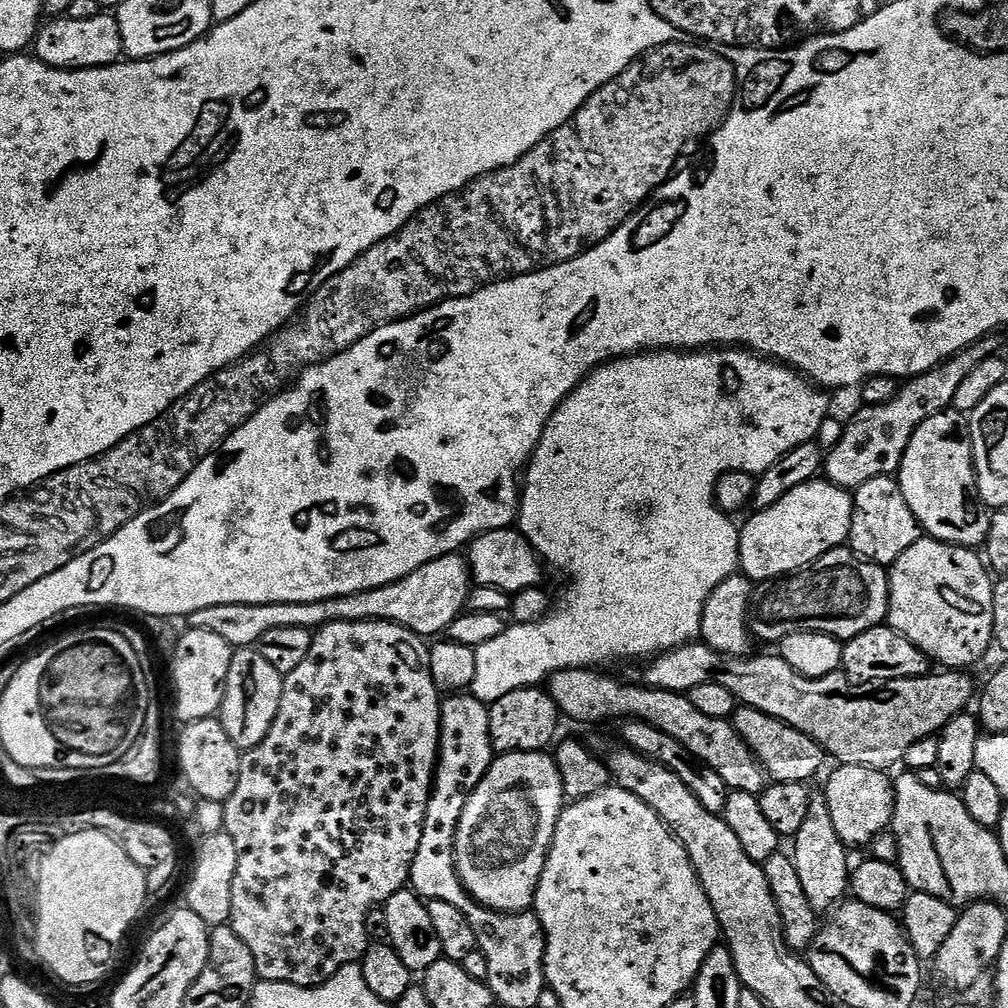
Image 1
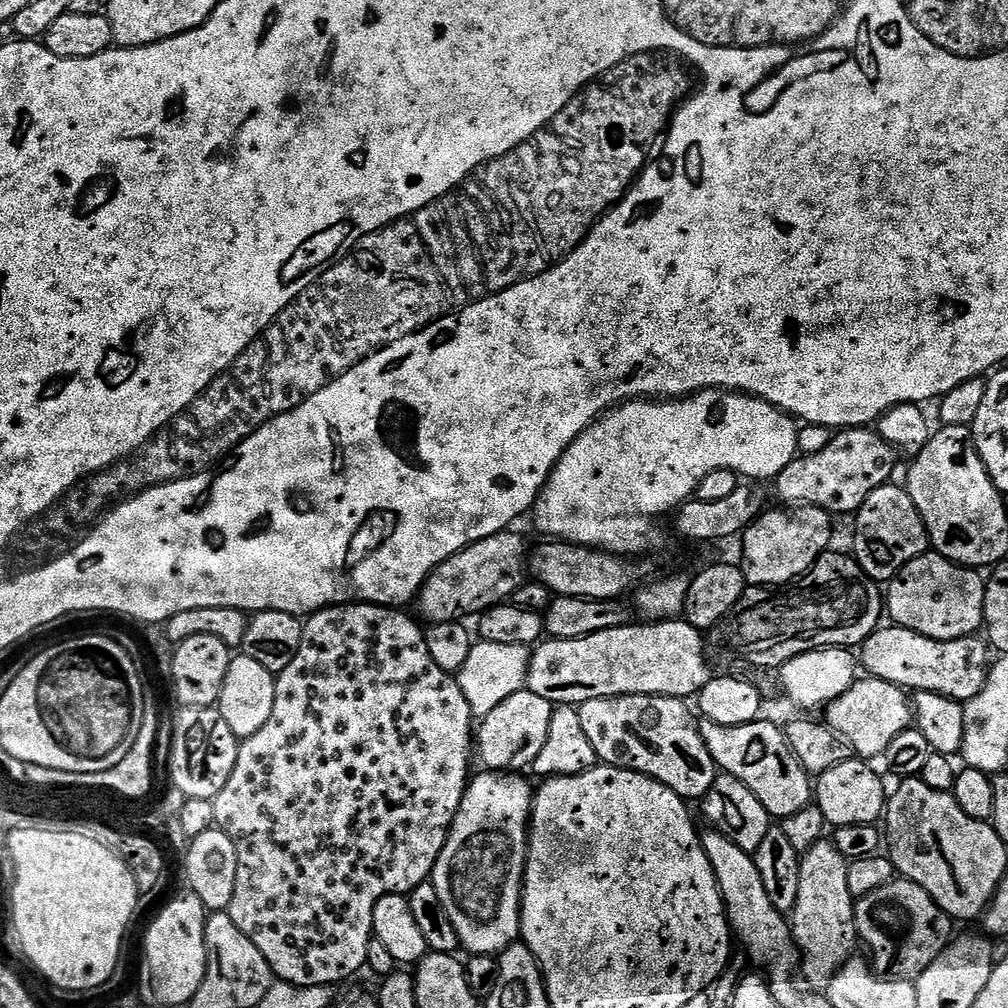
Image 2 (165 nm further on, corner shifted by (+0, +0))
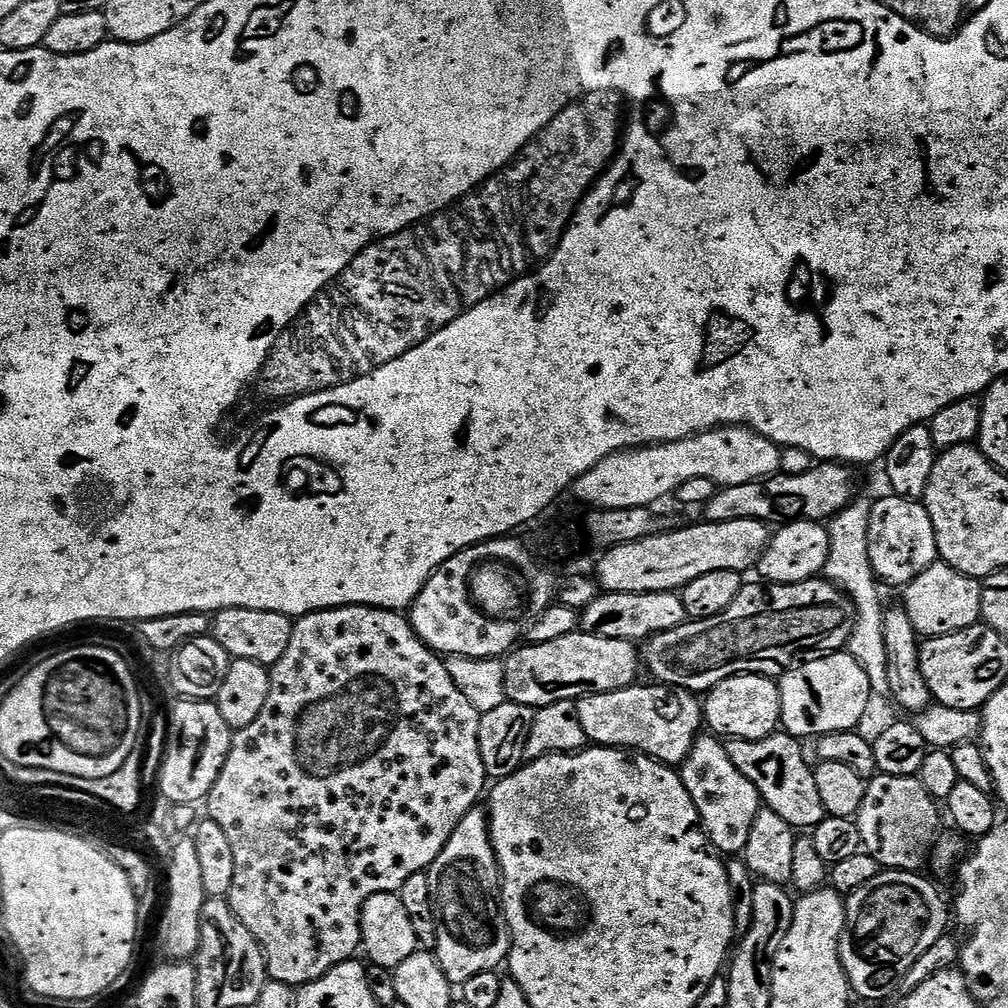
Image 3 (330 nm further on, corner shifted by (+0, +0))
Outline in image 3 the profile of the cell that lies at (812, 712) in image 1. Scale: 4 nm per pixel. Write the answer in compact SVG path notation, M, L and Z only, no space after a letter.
M577 630L566 634L566 638L554 638L554 642L517 647L507 657L504 666L504 687L507 699L511 703L525 704L538 709L563 700L577 701L581 696L592 696L595 692L613 692L631 688L637 683L636 675L639 672L642 672L642 656L633 641L602 638L583 630Z

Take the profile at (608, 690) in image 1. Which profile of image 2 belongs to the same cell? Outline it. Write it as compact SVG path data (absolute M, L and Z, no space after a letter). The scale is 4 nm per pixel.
M767 718L742 726L718 726L718 722L701 719L698 727L717 769L725 776L738 778L738 782L746 782L754 790L754 798L766 806L769 816L781 822L813 803L813 777L798 762L798 754L794 754L781 725L779 728L771 724Z

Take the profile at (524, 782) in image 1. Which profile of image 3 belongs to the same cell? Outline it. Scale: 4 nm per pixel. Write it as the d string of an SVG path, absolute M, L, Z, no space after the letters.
M483 807L472 808L458 822L427 873L432 913L438 921L434 955L448 981L463 986L474 974L497 971L512 950L512 936L500 902L500 863L492 845L489 814Z

